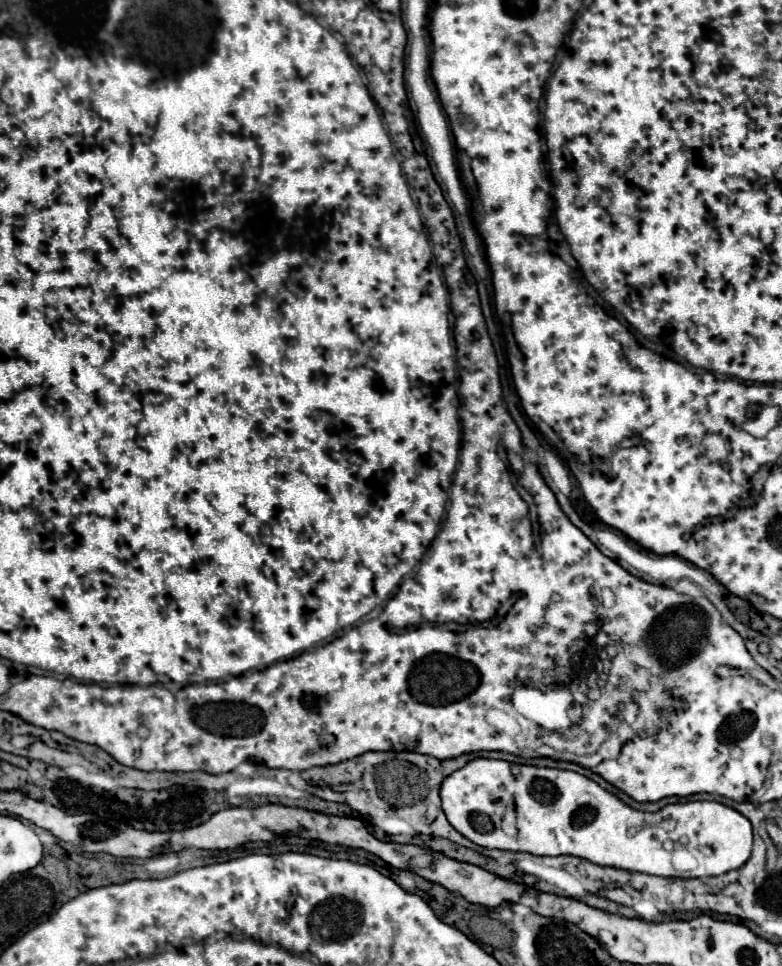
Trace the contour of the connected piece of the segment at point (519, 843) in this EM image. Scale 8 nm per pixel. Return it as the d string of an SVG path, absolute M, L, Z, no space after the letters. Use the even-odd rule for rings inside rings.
M474 758L468 766L452 772L440 786L442 810L448 822L468 840L484 848L500 848L512 852L530 852L534 856L578 856L586 858L600 866L614 866L630 872L656 874L656 876L674 876L674 878L704 878L720 876L724 872L736 870L746 864L752 852L752 826L736 810L714 802L686 802L670 804L660 812L636 812L620 802L614 794L600 788L594 780L558 768L540 768L528 764L510 764L492 758ZM508 810L514 810L518 830L508 834L502 828L504 816ZM662 820L676 820L676 828L666 832L658 826Z

